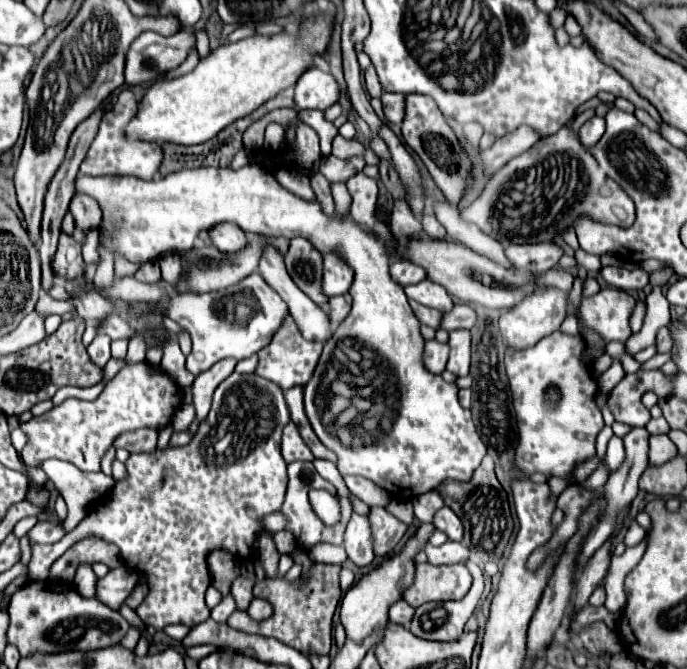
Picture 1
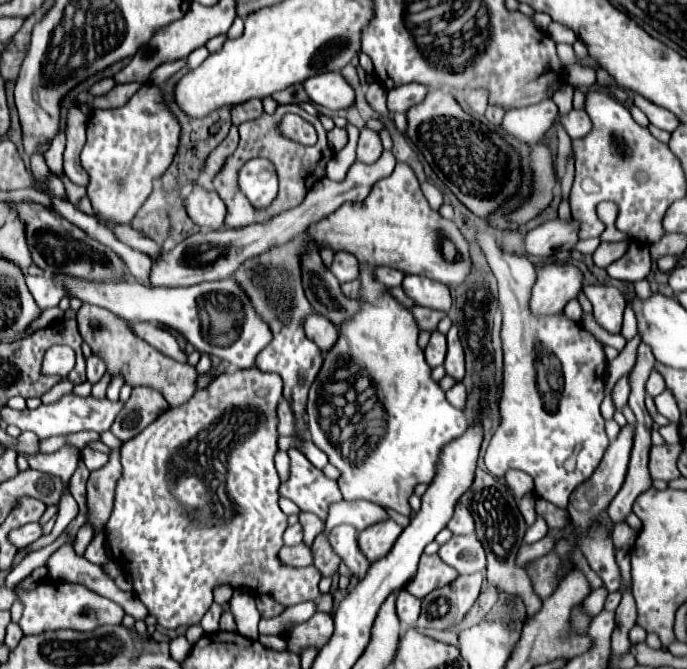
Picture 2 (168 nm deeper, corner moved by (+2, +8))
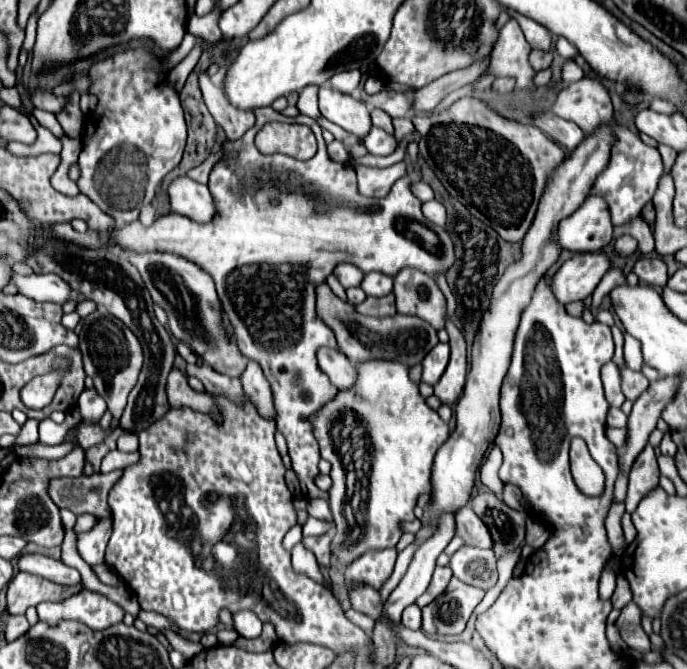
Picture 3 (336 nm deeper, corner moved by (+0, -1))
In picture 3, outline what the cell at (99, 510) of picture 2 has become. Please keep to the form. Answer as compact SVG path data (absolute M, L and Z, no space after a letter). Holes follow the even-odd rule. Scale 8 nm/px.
M122 433L118 439L118 451L124 453L136 453L138 451L138 437L130 433Z

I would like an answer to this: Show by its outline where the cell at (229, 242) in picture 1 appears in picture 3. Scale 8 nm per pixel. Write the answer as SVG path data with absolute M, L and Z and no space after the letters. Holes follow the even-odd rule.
M186 175L172 181L168 195L172 211L190 217L196 223L208 223L208 219L214 219L216 215L214 197L210 195L208 185L200 185Z

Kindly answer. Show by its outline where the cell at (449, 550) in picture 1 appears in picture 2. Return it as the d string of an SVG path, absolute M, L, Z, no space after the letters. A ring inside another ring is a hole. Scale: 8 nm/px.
M476 534L452 536L438 554L448 566L456 568L458 574L474 574L486 568L486 554Z

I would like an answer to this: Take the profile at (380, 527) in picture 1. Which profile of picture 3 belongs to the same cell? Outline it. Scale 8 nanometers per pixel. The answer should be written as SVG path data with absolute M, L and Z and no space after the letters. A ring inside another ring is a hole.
M396 547L366 551L344 569L344 577L350 583L368 583L374 589L380 589L380 585L392 575L396 557Z

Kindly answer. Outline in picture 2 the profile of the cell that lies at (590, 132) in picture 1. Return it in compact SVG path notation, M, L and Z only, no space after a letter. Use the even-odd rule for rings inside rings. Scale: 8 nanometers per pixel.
M570 110L568 114L560 114L560 124L570 138L582 138L592 128L588 116L584 116L582 110Z

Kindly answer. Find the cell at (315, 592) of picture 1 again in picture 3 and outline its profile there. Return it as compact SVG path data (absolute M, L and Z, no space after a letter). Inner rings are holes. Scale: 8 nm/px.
M324 533L320 537L304 537L302 543L316 555L316 559L322 567L330 567L330 555L332 555L332 551L330 551L332 535L330 533Z

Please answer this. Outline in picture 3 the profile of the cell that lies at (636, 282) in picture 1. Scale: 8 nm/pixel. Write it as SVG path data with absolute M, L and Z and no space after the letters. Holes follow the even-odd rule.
M640 257L634 267L632 273L638 275L640 283L644 285L652 285L652 287L664 287L668 281L668 273L666 273L666 265L660 257Z

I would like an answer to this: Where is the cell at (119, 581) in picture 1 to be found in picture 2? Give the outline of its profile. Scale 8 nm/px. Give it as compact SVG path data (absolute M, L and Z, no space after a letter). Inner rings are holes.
M62 546L60 550L56 550L48 558L46 568L48 568L48 574L56 580L84 584L90 590L94 590L96 594L100 594L104 598L110 598L112 602L120 604L124 608L124 612L130 614L134 620L144 620L146 618L146 606L136 598L134 592L120 590L114 584L114 580L104 574L104 570L100 566L96 566L96 564L84 560L82 556L78 556L72 546Z

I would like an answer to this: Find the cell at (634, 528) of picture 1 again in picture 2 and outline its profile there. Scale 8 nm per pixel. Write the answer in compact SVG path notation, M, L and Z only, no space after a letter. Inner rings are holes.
M618 522L614 528L614 534L612 534L612 540L614 540L616 550L620 550L620 548L630 550L632 542L636 540L636 532L626 522Z

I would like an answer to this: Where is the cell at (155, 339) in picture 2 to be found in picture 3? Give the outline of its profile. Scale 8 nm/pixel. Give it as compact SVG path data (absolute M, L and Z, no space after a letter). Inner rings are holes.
M186 365L186 375L202 379L206 391L210 391L212 395L228 395L230 399L242 401L244 391L240 387L240 381L234 377L224 377L208 365Z

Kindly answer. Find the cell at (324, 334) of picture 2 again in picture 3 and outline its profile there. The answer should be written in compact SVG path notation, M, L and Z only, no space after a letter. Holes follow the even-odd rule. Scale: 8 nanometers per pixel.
M320 347L316 357L318 357L320 369L330 377L332 385L336 385L338 389L344 389L354 383L356 367L350 363L350 359L346 359L346 355L342 351L336 351L330 347Z

